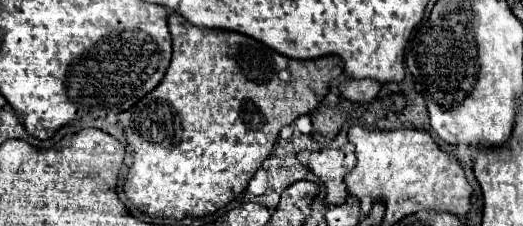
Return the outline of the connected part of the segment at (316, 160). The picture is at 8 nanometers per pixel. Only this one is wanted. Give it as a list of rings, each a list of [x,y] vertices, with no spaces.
[[[342,149],[300,151],[298,161],[326,185],[326,205],[340,205],[348,197],[344,175],[354,169],[356,155]]]

